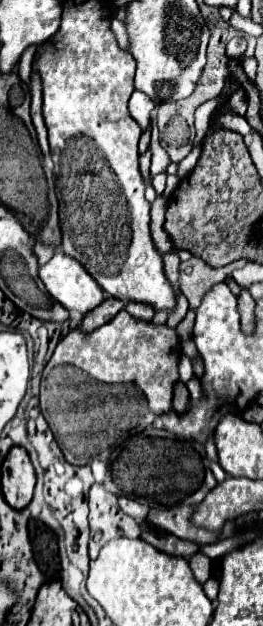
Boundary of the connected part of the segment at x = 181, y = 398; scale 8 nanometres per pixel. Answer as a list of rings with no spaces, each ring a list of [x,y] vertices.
[[[178,382],[174,386],[174,404],[172,404],[172,410],[176,414],[184,414],[186,408],[188,408],[188,402],[190,402],[188,400],[188,388],[182,382]]]

